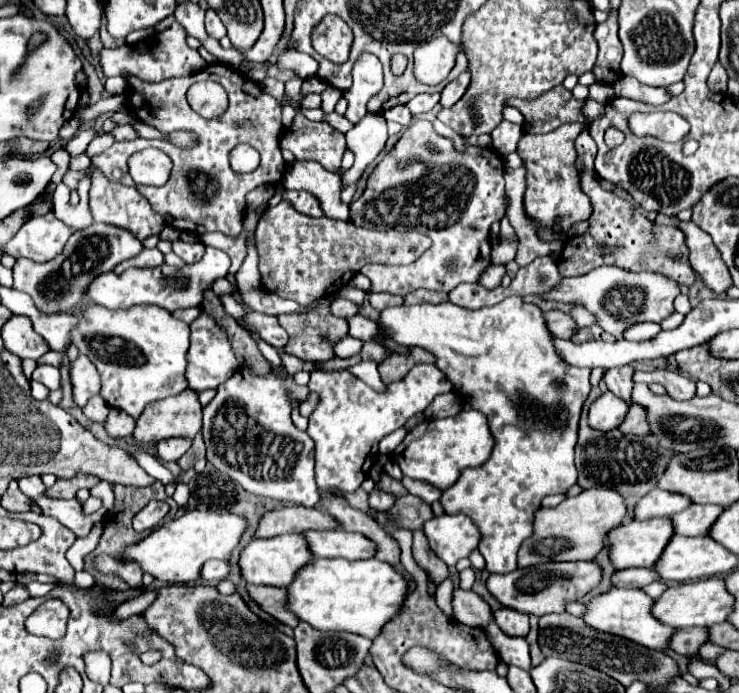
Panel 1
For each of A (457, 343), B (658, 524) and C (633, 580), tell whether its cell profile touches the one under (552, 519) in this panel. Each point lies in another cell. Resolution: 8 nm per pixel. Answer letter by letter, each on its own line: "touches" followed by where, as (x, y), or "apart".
A: touches (527, 538)
B: touches (612, 530)
C: apart

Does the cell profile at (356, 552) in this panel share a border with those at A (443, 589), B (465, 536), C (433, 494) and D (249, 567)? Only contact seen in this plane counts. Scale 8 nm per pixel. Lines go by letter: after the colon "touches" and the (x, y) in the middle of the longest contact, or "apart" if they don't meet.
A: apart
B: apart
C: apart
D: touches (308, 544)

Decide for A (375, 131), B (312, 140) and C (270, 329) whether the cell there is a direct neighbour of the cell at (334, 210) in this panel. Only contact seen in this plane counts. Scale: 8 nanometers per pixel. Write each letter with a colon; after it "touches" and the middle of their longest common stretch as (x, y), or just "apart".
A: touches (341, 180)
B: touches (318, 164)
C: apart

